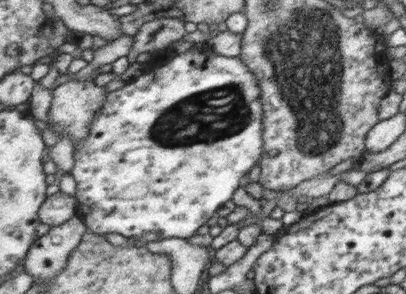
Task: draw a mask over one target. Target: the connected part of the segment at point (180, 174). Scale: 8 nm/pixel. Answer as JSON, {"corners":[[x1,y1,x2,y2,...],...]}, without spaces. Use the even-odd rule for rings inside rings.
{"corners":[[209,45,203,49,190,47,182,54,170,54,165,49,163,61,155,61,138,77,127,82,122,88,110,91,106,97,104,106,95,114,93,125,84,140,78,141,74,150,75,165,70,174,77,181,76,198,81,204,81,213,89,231,99,235,107,233,119,233,124,237,136,237,139,241,157,241,158,239,169,239,180,237,190,239,195,233,209,221,217,209,221,209,227,201,233,199,235,191,241,185,241,179,249,173,249,169,259,161,264,150,261,143,261,104,259,103,259,87,257,79,250,72,250,67,239,55,237,57,224,56,216,52]]}

